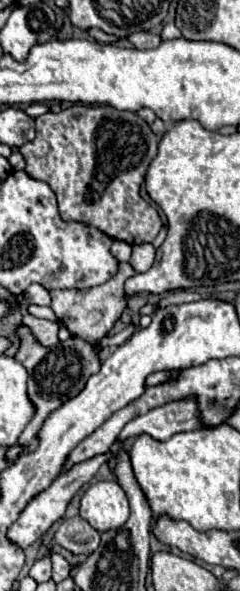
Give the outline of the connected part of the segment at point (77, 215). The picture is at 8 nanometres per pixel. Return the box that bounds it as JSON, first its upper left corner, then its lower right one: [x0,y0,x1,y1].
[19,105,163,245]

